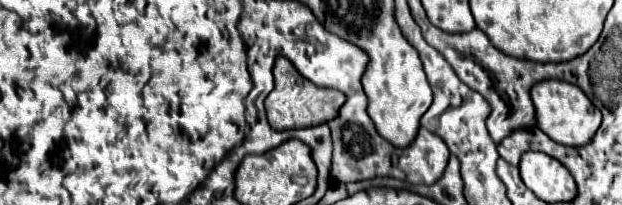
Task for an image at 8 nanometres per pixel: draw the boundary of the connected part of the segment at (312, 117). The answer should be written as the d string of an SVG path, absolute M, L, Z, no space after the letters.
M284 56L276 58L274 78L276 78L276 86L266 98L268 122L274 130L288 130L288 128L304 128L304 126L324 124L324 122L336 118L338 110L346 102L346 96L342 92L314 86L310 80L306 80L302 74L298 74L294 64Z

